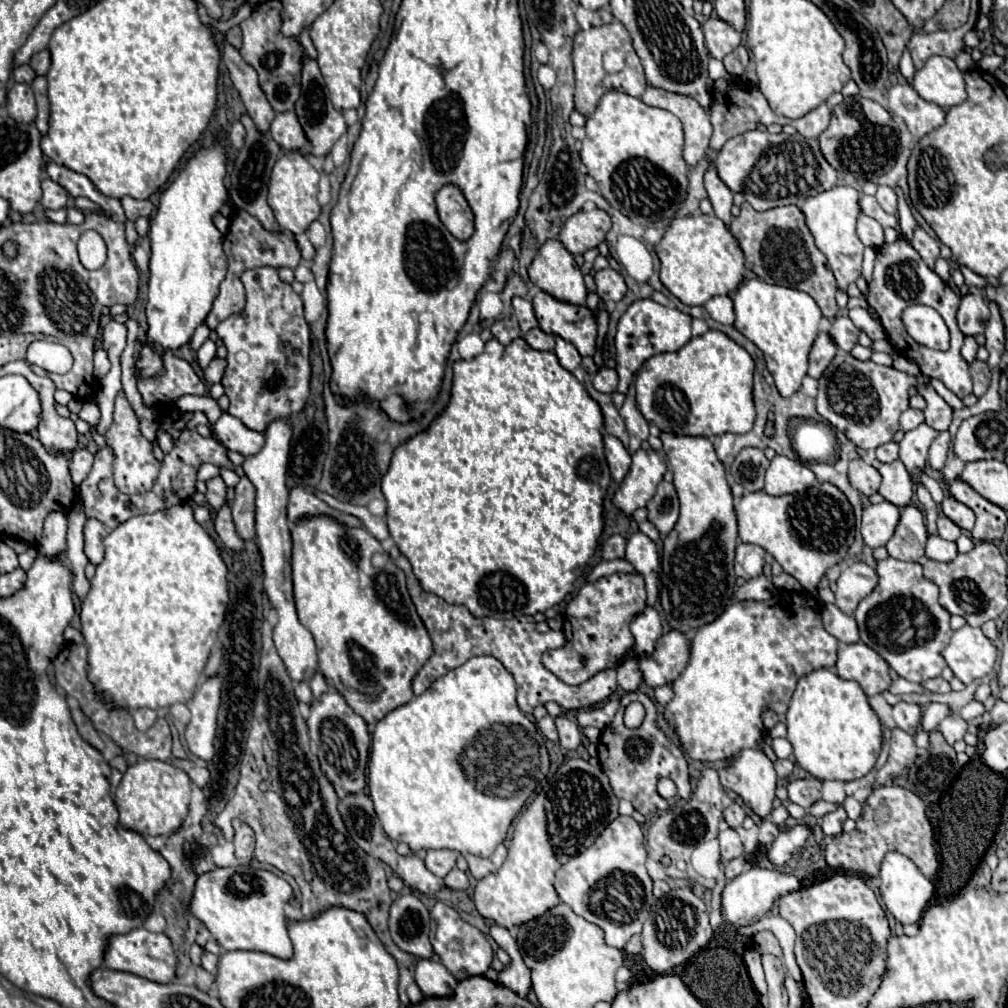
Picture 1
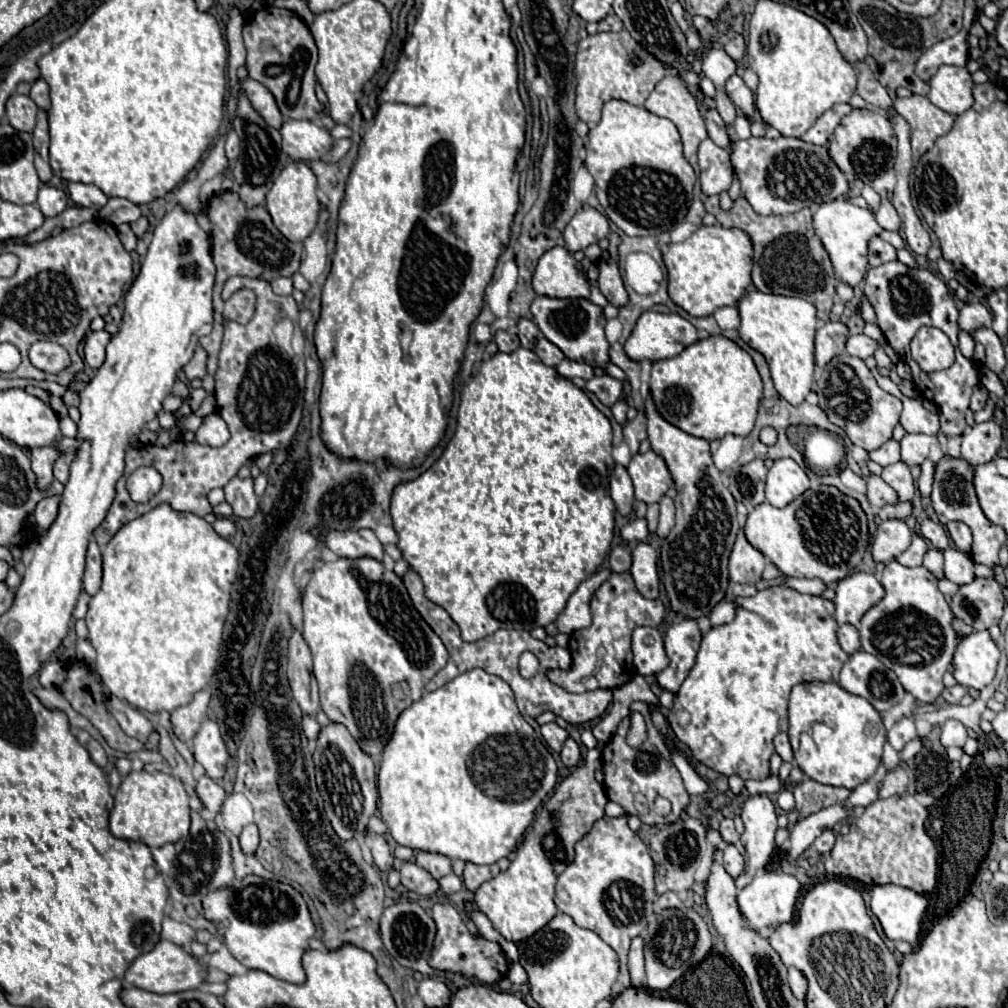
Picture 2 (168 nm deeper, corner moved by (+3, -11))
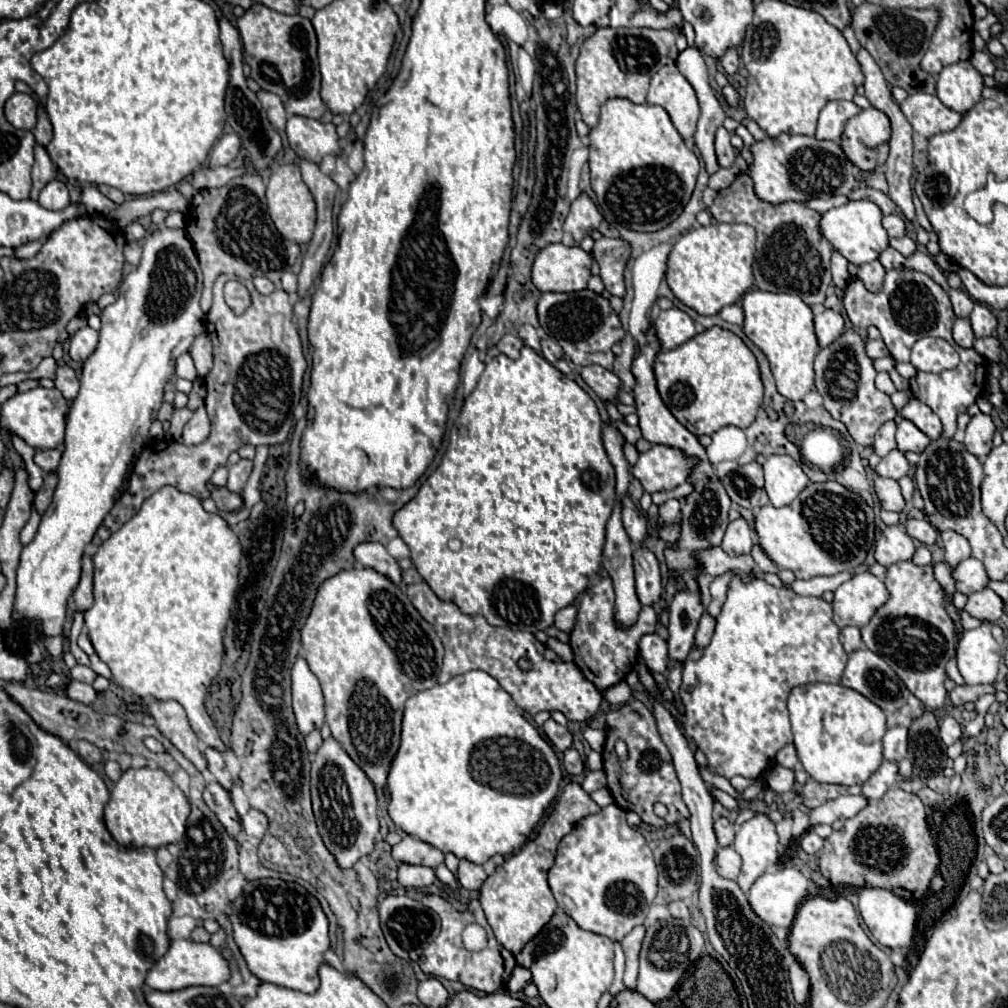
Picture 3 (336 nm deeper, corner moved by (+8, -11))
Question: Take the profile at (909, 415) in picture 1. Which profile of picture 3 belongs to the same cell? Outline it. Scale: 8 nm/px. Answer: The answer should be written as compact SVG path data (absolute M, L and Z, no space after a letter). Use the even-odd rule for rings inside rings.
M911 399L901 415L909 421L913 421L929 439L939 439L941 437L941 431L943 431L943 425L941 425L941 419L937 413L933 413L925 403L917 401L917 399Z

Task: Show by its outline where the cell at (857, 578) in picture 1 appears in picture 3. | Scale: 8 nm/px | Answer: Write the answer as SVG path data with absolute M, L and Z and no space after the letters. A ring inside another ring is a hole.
M857 573L851 581L839 585L833 593L833 621L837 623L837 627L847 627L847 625L855 625L855 627L863 627L871 621L871 617L875 615L875 611L887 603L889 599L889 591L885 589L885 585L871 573Z

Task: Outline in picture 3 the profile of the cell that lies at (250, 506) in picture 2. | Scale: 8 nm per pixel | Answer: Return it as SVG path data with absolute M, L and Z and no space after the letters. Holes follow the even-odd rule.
M241 459L237 465L229 465L229 481L227 489L235 493L243 493L243 487L253 471L253 461L251 459Z

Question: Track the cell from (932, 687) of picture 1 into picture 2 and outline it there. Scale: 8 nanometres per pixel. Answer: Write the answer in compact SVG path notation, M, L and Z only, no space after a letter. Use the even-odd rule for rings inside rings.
M954 685L954 687L942 691L942 699L944 699L946 703L960 703L962 697L964 697L964 689L962 689L960 685Z

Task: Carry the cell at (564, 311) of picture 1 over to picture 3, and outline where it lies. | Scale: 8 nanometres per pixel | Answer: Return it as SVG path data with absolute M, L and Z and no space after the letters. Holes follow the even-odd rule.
M589 289L575 291L575 293L543 293L539 299L537 313L539 313L541 327L557 339L557 343L563 347L565 355L577 367L597 363L609 371L613 369L611 347L625 337L625 331L621 327L619 315L611 309L609 299L605 299L603 295L593 293ZM595 353L603 353L603 359L595 359L595 357L599 357Z

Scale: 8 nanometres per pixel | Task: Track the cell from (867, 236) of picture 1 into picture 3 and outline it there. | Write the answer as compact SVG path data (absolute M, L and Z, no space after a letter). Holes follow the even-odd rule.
M887 247L887 251L883 251L883 255L879 255L879 261L883 263L885 269L901 269L905 265L905 257L895 251L893 247Z

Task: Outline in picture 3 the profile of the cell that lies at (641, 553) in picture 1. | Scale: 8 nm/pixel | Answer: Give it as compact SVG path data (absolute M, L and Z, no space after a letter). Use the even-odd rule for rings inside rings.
M639 545L633 551L633 561L635 561L635 581L637 581L637 597L641 605L653 605L661 599L663 587L661 587L661 573L659 573L659 563L655 555Z

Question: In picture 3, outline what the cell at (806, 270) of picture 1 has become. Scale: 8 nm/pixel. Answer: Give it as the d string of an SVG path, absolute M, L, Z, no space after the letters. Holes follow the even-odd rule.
M749 173L737 175L727 189L721 189L709 211L721 223L747 223L757 231L753 275L755 285L761 291L799 295L807 305L825 301L827 287L831 285L831 243L821 235L821 213L795 201L785 201L779 205L761 201L755 195L753 179Z

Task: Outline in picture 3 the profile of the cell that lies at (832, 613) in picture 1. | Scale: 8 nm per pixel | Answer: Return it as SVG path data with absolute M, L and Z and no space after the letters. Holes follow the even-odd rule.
M845 627L845 629L841 629L841 637L839 639L841 639L841 643L843 643L843 647L845 647L847 653L853 653L853 651L857 651L857 649L863 647L861 633L859 633L857 627Z

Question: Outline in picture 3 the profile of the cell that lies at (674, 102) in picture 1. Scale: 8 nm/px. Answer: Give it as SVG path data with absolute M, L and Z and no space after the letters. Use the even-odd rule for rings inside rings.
M665 65L651 77L647 103L661 105L685 141L693 137L699 119L699 103L691 83L675 65Z

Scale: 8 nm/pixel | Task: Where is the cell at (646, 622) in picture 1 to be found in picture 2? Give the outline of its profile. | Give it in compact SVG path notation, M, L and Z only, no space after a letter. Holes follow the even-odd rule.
M636 627L632 633L632 653L634 667L640 675L656 675L668 667L668 657L664 651L664 641L654 627Z

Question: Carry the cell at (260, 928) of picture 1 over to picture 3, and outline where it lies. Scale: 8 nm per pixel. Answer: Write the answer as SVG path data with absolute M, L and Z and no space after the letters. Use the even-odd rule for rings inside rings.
M283 879L249 881L243 895L233 901L229 917L235 943L255 977L303 993L315 993L319 989L317 969L325 963L323 955L331 947L329 921L317 897L303 885L287 883Z

